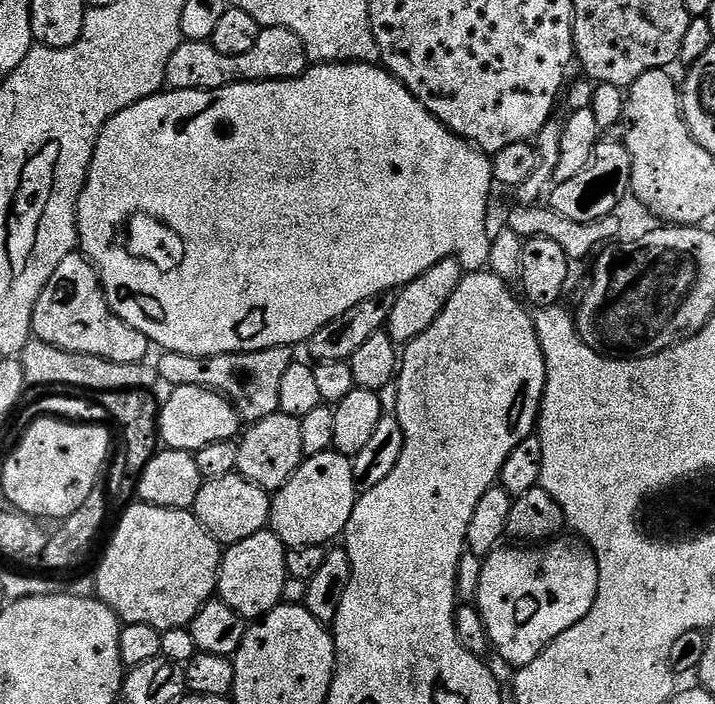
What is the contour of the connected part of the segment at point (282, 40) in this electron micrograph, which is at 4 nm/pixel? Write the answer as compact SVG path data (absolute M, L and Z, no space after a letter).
M265 28L260 33L256 48L246 50L246 54L218 54L210 42L184 40L166 66L165 85L172 90L214 90L241 82L257 80L289 80L301 76L308 59L298 34L289 28Z

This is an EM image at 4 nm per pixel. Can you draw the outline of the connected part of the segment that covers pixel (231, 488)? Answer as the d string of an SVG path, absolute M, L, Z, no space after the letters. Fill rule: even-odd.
M233 474L226 478L205 480L198 490L194 511L202 526L221 546L237 544L250 534L258 534L269 527L272 519L272 496L269 489L259 488L246 477Z

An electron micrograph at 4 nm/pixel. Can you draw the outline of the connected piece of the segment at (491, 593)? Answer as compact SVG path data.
M548 542L543 546L512 546L516 548L501 546L489 556L483 557L482 560L481 577L478 579L474 607L480 611L480 617L488 631L489 645L506 663L513 664L513 669L516 670L525 668L527 664L534 662L534 658L538 658L538 654L542 654L542 650L546 650L546 646L550 646L550 642L554 642L554 638L558 638L558 634L566 634L566 630L570 630L570 626L582 622L582 618L586 618L586 614L590 614L590 610L594 606L594 598L598 594L600 575L598 574L598 562L596 556L592 553L591 547L583 542L575 542L576 544L556 543L558 542Z

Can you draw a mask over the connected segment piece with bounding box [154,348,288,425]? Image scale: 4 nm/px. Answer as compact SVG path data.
M264 348L261 352L231 352L217 356L191 356L177 352L161 351L160 361L154 367L160 377L168 383L169 389L182 386L202 386L211 392L219 392L236 407L241 421L249 425L258 423L262 418L270 418L280 411L278 402L282 378L286 375L285 360L276 359L275 348Z

